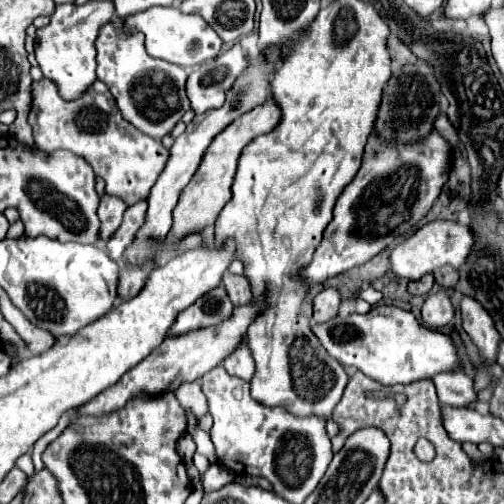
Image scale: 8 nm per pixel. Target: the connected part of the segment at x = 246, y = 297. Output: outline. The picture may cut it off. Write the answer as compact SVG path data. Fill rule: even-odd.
M227 271L225 277L223 277L223 285L225 285L225 289L227 289L227 293L229 293L229 297L231 297L231 301L233 301L235 307L249 303L251 297L253 297L251 283L243 275L233 275L233 273Z

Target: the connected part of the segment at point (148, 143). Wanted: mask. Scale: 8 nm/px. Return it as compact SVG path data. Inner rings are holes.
M43 77L41 81L33 81L29 123L33 127L33 141L37 149L47 153L69 149L85 157L95 175L105 179L105 191L121 197L127 205L133 205L149 195L149 189L155 185L169 157L169 151L161 145L161 141L133 129L133 125L121 117L113 97L109 97L107 85L99 79L73 101L65 101L51 79Z

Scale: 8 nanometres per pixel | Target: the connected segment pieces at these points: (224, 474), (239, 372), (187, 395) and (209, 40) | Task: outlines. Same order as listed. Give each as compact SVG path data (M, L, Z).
M213 463L213 465L205 471L205 475L203 475L205 493L207 493L209 489L219 489L219 487L223 487L223 485L227 485L229 481L233 481L233 473L231 473L227 467L223 467L223 465L219 465L219 463Z
M243 343L239 345L237 353L233 353L233 357L229 357L225 363L223 363L225 371L233 377L239 377L243 381L251 381L253 377L253 371L255 371L255 365L253 365L253 357L249 353L249 347Z
M199 381L183 383L183 385L179 385L173 393L179 397L181 407L183 407L185 411L193 413L195 417L201 417L201 415L207 413L207 401L205 401L205 395L203 395L203 391L201 391Z
M149 7L145 11L133 13L123 19L123 31L125 33L143 33L145 35L145 49L151 57L181 65L181 67L193 67L207 59L213 59L221 51L221 37L205 25L203 17L197 15L185 15L175 7Z

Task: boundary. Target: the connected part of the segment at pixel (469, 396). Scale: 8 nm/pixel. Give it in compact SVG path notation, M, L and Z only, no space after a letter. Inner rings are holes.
M453 369L447 373L437 373L431 381L437 389L437 397L439 397L441 405L465 407L467 403L475 401L475 397L477 397L477 393L473 391L473 379L467 377L459 369Z

